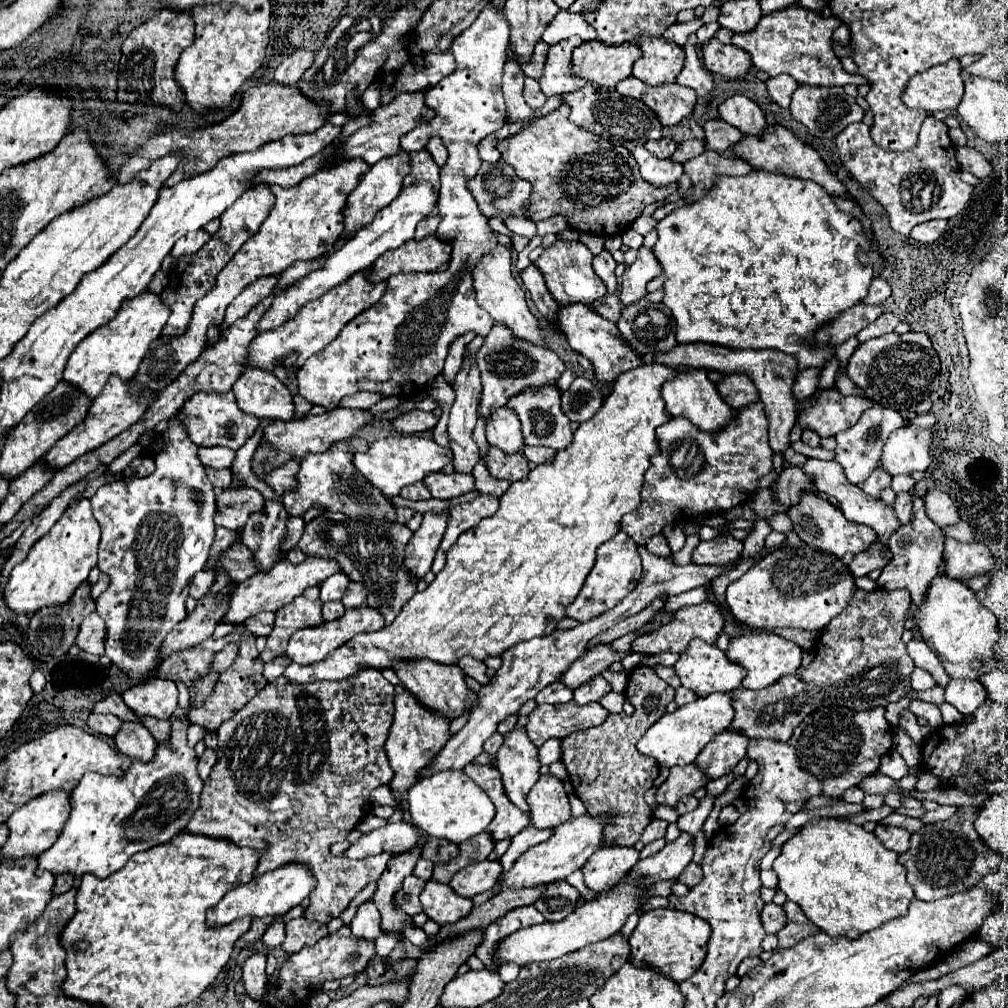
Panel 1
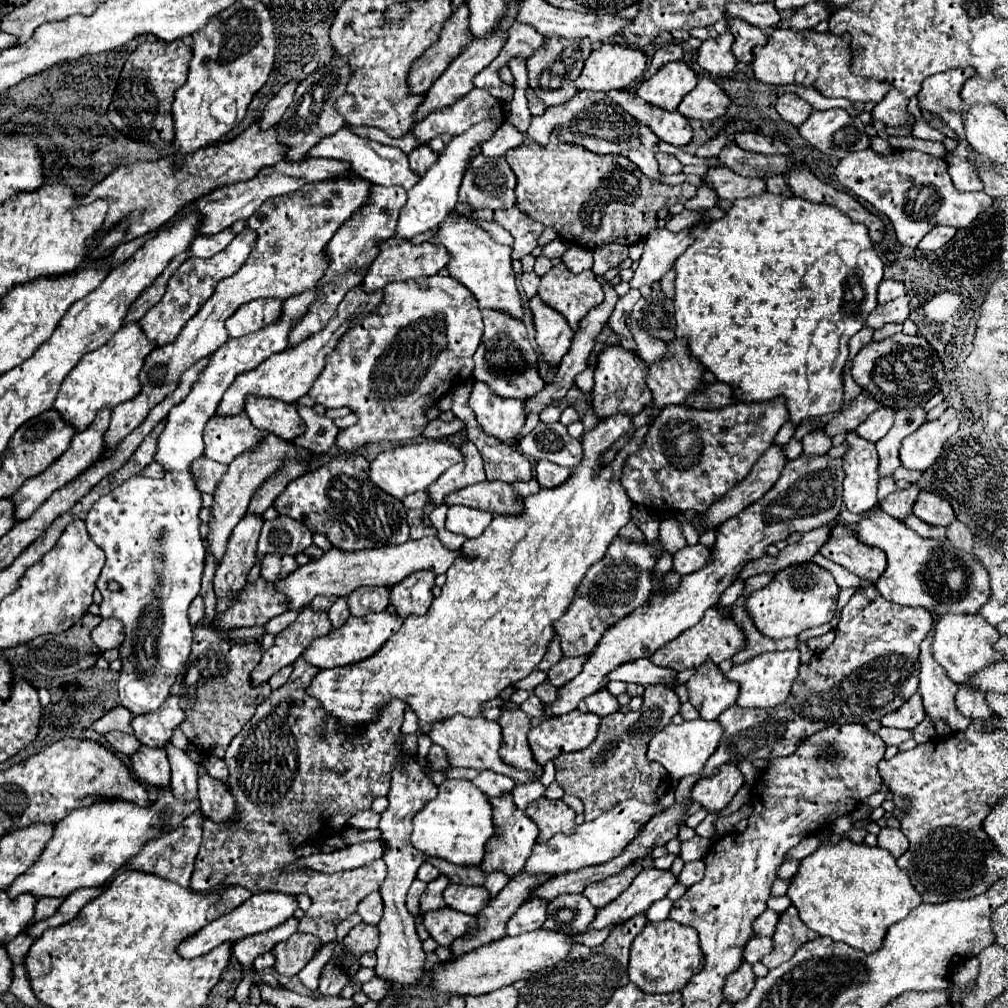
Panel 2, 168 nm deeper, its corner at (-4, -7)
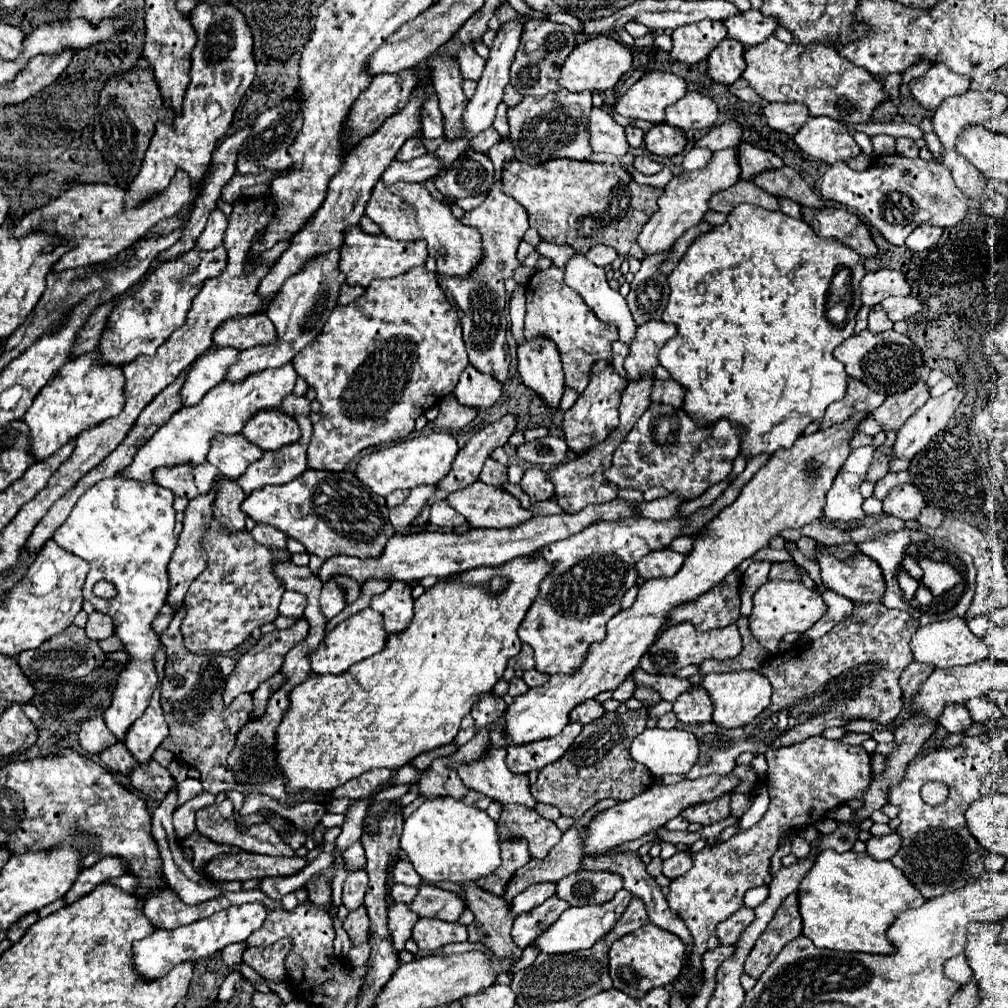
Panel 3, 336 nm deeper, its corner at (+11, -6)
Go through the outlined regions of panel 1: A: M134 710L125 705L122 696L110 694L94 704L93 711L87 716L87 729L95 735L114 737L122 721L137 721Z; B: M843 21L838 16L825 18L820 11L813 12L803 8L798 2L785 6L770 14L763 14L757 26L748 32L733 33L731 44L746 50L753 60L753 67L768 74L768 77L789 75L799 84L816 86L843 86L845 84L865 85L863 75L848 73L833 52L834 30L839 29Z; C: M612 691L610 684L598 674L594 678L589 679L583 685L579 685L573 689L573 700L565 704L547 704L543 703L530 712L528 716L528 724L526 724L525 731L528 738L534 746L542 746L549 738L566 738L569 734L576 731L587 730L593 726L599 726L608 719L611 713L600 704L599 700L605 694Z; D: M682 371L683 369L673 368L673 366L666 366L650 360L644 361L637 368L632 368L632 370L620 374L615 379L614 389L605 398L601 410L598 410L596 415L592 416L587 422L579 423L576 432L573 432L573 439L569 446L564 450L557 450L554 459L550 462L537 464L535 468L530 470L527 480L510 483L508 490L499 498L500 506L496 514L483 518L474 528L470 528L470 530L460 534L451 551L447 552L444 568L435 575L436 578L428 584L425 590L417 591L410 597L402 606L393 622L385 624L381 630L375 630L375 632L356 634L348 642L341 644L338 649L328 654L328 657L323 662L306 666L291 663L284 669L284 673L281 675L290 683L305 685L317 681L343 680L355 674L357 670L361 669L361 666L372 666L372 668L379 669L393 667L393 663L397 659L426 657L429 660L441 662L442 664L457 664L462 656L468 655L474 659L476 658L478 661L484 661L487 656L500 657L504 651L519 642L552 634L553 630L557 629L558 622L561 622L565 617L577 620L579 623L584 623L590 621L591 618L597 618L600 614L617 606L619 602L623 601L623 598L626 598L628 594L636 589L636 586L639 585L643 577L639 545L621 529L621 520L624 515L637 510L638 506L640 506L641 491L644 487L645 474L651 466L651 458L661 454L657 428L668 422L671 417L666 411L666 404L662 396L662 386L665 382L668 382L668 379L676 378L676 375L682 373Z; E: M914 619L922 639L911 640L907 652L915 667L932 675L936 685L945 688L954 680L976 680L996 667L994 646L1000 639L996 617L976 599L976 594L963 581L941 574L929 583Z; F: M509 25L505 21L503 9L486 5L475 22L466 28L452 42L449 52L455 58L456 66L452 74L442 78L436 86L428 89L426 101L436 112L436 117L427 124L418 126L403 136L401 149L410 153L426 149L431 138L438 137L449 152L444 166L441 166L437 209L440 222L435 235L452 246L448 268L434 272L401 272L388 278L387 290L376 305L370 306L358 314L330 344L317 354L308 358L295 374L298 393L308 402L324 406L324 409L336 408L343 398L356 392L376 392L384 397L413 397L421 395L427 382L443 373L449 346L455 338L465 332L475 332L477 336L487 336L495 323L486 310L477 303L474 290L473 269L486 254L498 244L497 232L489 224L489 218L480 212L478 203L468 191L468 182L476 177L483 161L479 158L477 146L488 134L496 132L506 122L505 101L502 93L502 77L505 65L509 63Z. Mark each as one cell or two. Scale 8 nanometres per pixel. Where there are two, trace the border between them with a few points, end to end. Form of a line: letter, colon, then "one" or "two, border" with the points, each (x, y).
A: two, border (93, 711), (111, 713), (123, 720)
B: one
C: two, border (573, 700), (580, 704), (598, 701)
D: two, border (620, 528), (595, 551), (593, 565), (585, 577), (583, 585), (565, 608), (566, 616)
E: two, border (922, 638), (937, 658), (950, 678)
F: one

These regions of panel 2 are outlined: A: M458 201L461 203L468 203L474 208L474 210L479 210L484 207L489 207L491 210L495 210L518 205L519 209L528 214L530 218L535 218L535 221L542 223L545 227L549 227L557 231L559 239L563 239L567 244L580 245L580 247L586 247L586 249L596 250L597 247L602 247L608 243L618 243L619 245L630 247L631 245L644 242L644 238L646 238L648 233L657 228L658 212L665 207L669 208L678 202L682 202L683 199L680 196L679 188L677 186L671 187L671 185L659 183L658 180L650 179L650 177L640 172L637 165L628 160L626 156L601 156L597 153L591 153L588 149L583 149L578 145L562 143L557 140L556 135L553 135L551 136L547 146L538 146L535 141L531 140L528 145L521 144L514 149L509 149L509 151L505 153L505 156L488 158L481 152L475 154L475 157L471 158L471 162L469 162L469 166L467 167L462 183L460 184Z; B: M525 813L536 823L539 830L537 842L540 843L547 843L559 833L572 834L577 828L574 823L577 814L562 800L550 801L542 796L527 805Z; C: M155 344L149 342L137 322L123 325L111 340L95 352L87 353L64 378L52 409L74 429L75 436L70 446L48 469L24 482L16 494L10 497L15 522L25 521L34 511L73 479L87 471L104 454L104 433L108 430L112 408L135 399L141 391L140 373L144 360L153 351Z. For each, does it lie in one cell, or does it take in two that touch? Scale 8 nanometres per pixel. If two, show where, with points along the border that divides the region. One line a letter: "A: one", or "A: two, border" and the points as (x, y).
A: two, border (505, 156), (505, 161), (516, 179), (514, 188), (515, 204)
B: one
C: two, border (111, 409), (107, 407), (102, 408), (83, 431), (75, 434)

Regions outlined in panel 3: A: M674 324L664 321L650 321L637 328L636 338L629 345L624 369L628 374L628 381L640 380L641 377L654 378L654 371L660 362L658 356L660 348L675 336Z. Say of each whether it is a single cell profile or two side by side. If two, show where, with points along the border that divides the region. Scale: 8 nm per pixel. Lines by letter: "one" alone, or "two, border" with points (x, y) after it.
A: one

